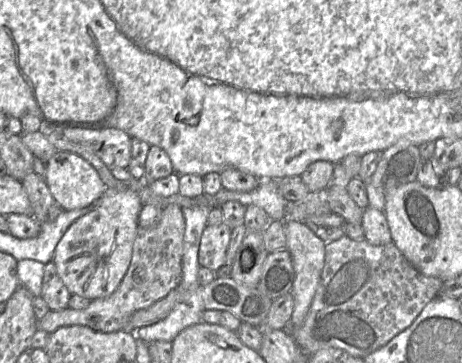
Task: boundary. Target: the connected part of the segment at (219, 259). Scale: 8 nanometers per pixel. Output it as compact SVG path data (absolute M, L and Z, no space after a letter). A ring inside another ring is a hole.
M225 223L205 227L198 253L200 266L216 272L225 264L231 232L232 229Z

